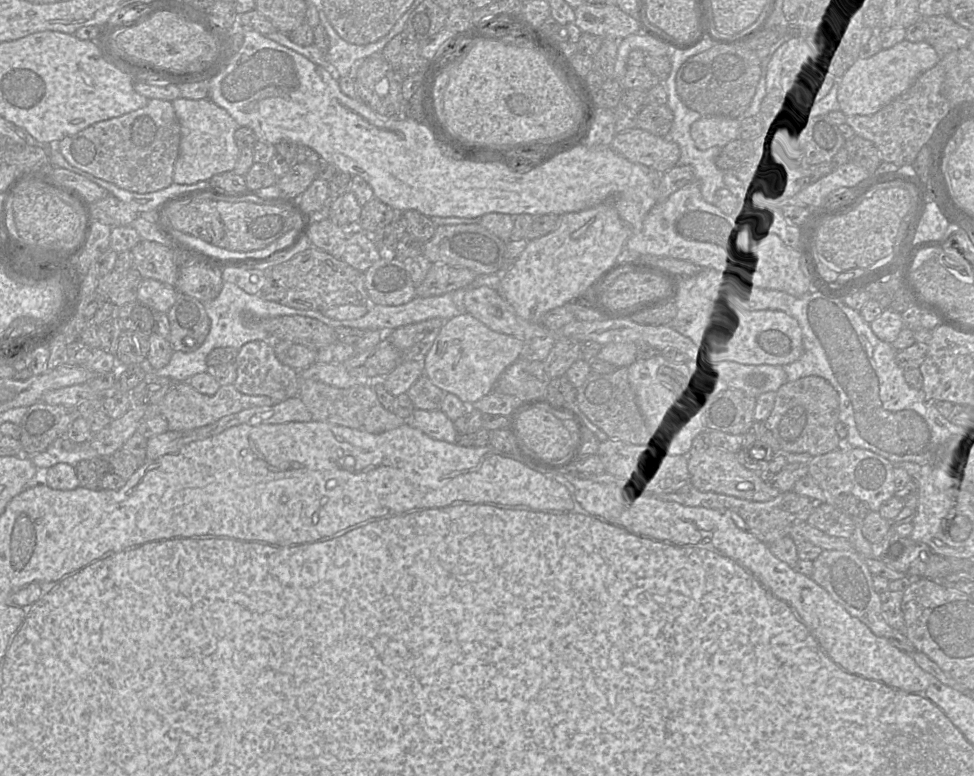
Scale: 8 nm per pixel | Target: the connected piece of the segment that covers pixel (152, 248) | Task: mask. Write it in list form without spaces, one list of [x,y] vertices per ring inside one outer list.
[[[141,240],[132,249],[133,268],[144,278],[175,286],[179,269],[174,262],[175,249],[155,241]]]

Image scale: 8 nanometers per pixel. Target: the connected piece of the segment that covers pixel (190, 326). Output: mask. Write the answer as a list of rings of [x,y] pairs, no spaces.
[[[178,292],[178,298],[167,315],[170,322],[169,342],[173,351],[192,352],[204,343],[211,321],[203,302]]]

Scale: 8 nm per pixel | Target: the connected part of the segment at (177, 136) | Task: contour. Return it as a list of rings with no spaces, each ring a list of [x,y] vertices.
[[[149,99],[148,104],[124,115],[99,121],[78,133],[66,136],[57,149],[72,166],[117,185],[120,188],[149,193],[167,188],[173,183],[176,160],[181,140],[180,123],[171,101]]]

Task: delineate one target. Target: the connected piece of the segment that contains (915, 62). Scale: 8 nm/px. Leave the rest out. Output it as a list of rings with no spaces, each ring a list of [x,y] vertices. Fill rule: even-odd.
[[[906,38],[896,45],[881,49],[871,57],[858,57],[847,69],[840,70],[837,100],[846,116],[870,115],[908,90],[924,71],[940,61],[937,50],[925,39],[911,42]]]

